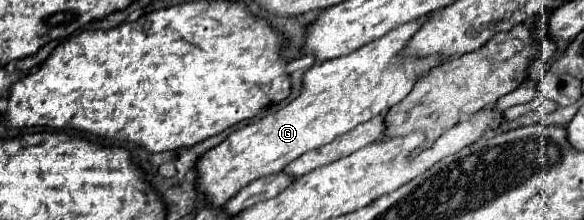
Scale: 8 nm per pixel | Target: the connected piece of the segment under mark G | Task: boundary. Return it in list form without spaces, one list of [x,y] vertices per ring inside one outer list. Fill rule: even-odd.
[[[426,16],[406,22],[386,36],[354,50],[352,54],[312,66],[304,74],[304,88],[296,100],[278,112],[232,132],[228,140],[208,150],[198,160],[196,180],[198,190],[204,192],[208,204],[226,204],[246,184],[262,176],[282,172],[284,166],[288,166],[304,152],[332,142],[336,136],[374,116],[386,114],[394,104],[398,104],[412,90],[416,80],[424,78],[432,68],[446,60],[442,56],[402,56],[408,40],[418,32],[424,20]]]

